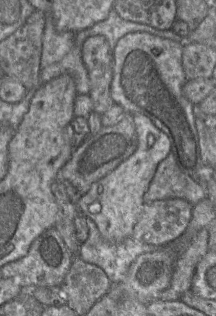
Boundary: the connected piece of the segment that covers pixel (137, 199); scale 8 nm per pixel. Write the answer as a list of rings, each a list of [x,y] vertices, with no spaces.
[[[136,113],[132,115],[132,118],[138,138],[136,151],[113,171],[93,183],[89,191],[83,194],[76,203],[77,210],[80,214],[93,220],[102,238],[111,243],[119,243],[132,236],[134,225],[142,212],[144,204],[143,196],[155,175],[158,164],[171,152],[171,143],[168,136],[159,130],[147,116]]]

